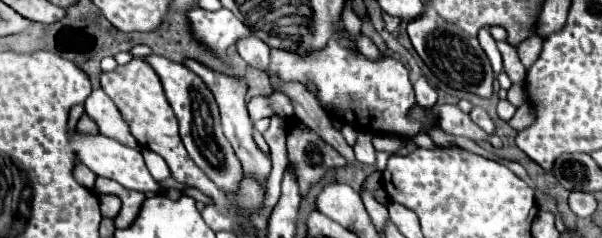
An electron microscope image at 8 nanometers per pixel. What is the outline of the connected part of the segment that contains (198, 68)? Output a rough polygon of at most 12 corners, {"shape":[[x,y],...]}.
{"shape":[[186,66],[214,92],[242,170],[264,182],[270,160],[252,140],[246,78]]}

